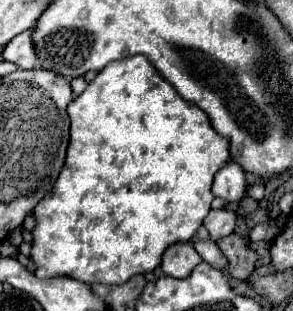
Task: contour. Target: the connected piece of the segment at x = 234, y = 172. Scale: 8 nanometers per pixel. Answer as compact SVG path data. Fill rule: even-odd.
M230 160L214 178L214 196L230 202L240 202L246 196L246 172L240 164Z

